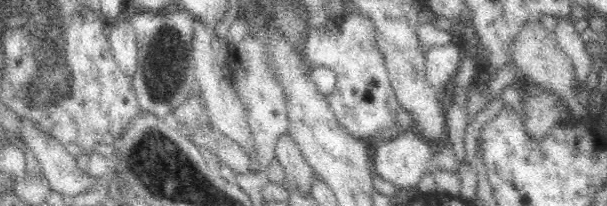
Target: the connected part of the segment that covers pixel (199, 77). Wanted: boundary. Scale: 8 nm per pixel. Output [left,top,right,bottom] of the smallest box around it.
[192,21,256,158]

